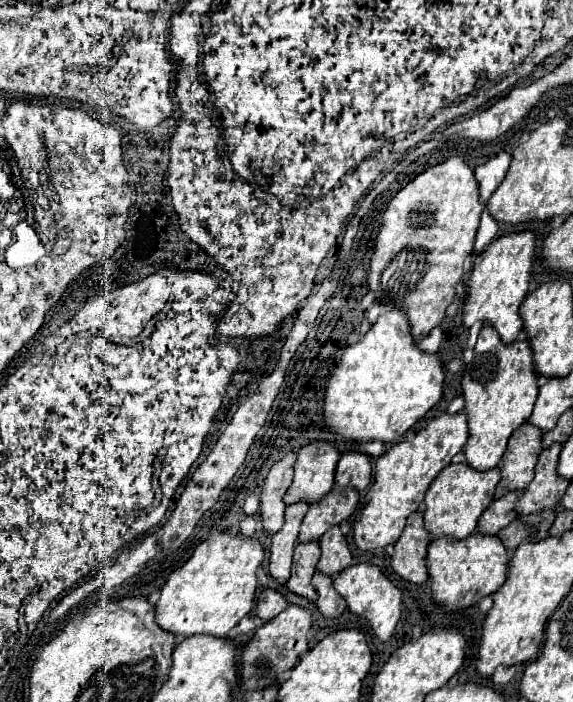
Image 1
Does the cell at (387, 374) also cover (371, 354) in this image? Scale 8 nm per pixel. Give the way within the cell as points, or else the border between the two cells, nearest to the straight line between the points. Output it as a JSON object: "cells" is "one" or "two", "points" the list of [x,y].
{"cells":"one","points":[[378,364]]}

